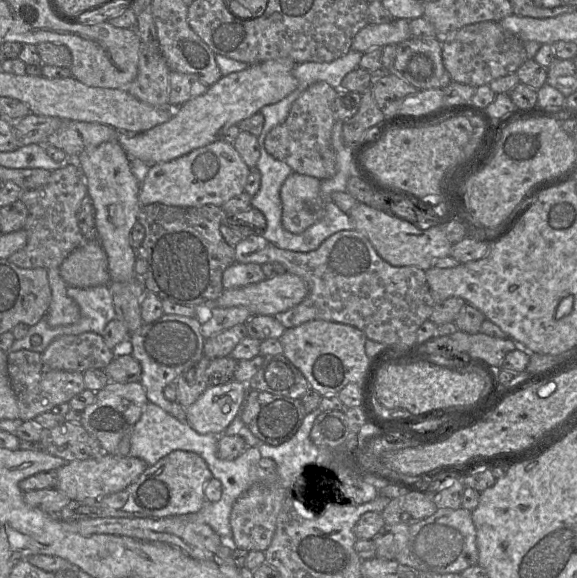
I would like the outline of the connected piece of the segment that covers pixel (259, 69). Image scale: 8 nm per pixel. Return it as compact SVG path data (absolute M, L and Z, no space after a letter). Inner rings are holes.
M268 60L224 75L209 86L204 94L177 108L168 121L140 133L120 133L119 142L129 159L139 159L154 165L221 140L231 126L260 112L264 106L279 102L297 88L294 66L291 60Z

